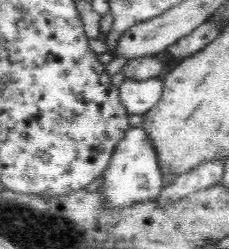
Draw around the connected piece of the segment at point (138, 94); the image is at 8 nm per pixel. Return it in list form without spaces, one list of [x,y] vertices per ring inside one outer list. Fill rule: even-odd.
[[[157,79],[124,81],[118,88],[118,100],[127,116],[150,113],[161,101],[162,83]]]

